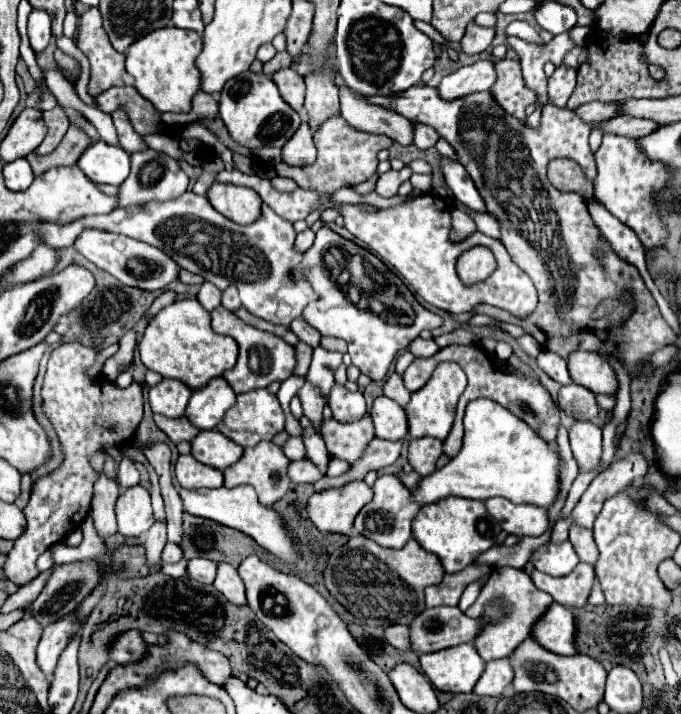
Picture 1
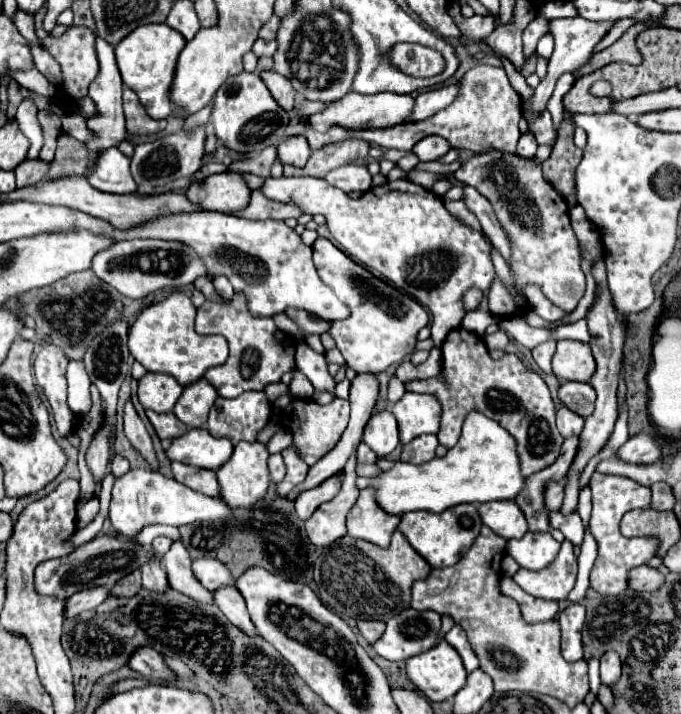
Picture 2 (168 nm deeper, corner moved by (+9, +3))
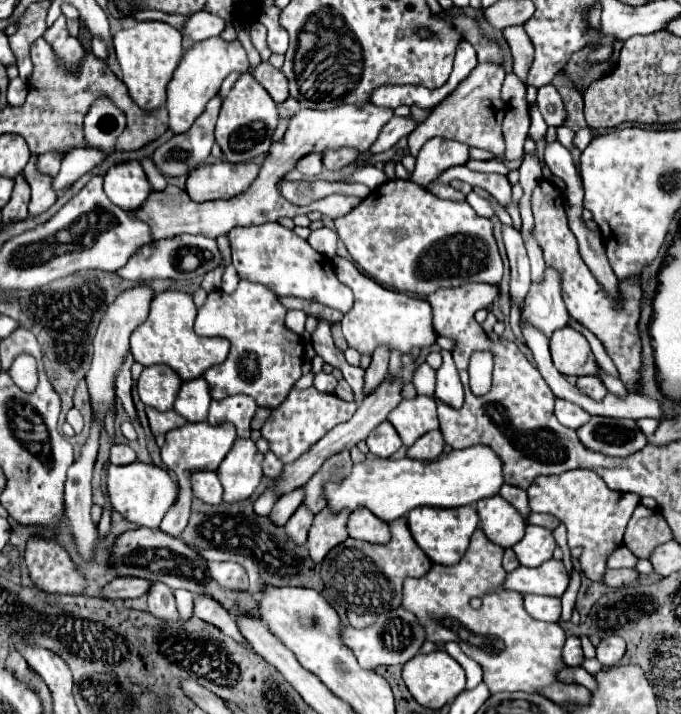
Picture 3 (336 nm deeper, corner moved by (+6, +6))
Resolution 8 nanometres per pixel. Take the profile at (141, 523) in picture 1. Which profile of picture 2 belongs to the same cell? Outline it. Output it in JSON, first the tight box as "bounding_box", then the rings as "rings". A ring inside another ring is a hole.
{"bounding_box":[109,468,231,538],"rings":[[[147,468],[129,470],[127,474],[115,478],[115,484],[113,484],[109,520],[117,528],[117,532],[127,538],[137,536],[145,526],[151,526],[151,524],[183,526],[183,524],[193,524],[201,520],[225,522],[227,518],[231,518],[231,508],[221,498],[207,498],[183,486],[175,478],[167,478],[155,470],[147,470]]]}

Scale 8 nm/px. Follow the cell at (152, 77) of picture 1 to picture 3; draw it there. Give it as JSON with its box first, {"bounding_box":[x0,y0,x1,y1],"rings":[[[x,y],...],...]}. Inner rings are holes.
{"bounding_box":[114,21,182,111],"rings":[[[142,21],[132,29],[120,29],[114,35],[114,49],[120,61],[122,81],[126,83],[136,105],[144,111],[156,111],[162,107],[166,103],[166,83],[182,57],[182,33],[162,21]]]}

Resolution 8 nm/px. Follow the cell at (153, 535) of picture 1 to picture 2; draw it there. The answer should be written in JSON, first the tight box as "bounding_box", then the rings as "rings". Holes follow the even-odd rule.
{"bounding_box":[143,562,169,592],"rings":[[[149,562],[143,566],[143,588],[151,592],[167,592],[169,580],[167,580],[167,570],[161,566],[161,562]]]}

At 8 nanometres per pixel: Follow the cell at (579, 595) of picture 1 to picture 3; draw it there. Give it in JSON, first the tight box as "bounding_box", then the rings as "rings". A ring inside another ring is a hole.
{"bounding_box":[504,559,570,597],"rings":[[[550,559],[540,567],[518,567],[516,571],[508,573],[504,587],[518,593],[562,597],[568,583],[570,583],[570,575],[564,563]]]}

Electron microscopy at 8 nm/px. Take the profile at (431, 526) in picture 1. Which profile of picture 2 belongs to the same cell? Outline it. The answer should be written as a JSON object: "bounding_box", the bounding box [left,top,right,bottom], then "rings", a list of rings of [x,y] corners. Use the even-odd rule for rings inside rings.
{"bounding_box":[399,506,481,568],"rings":[[[453,506],[443,514],[427,514],[427,512],[411,512],[403,514],[399,522],[399,530],[405,534],[409,544],[433,566],[445,568],[459,562],[461,552],[471,546],[481,530],[481,518],[475,506]]]}

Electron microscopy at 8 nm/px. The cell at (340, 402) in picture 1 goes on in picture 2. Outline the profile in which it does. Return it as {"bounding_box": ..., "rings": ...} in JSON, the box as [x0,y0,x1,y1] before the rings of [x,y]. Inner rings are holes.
{"bounding_box":[295,342,335,392],"rings":[[[299,342],[295,362],[297,362],[297,370],[303,372],[311,380],[315,390],[335,392],[335,380],[327,372],[325,354],[319,354],[313,348],[309,348],[305,342]]]}

